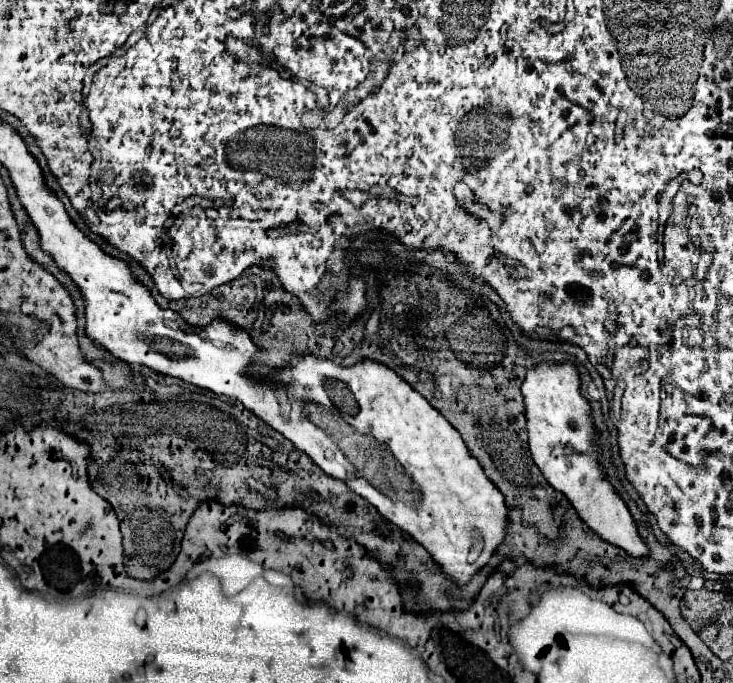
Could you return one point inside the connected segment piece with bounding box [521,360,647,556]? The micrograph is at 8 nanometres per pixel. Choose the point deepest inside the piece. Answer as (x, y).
(557, 415)

